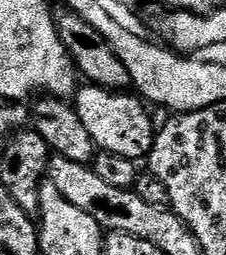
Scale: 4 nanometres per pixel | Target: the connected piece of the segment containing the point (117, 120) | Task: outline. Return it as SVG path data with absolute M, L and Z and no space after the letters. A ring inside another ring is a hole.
M84 84L74 95L74 105L78 112L78 120L82 120L86 132L90 132L97 151L133 160L147 159L152 150L154 125L152 126L152 118L148 115L149 107L135 93Z

